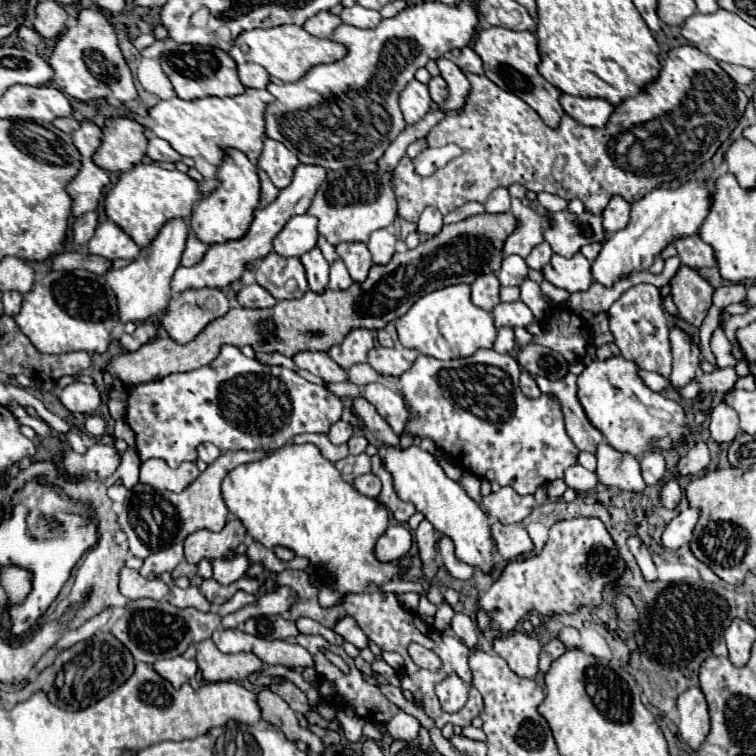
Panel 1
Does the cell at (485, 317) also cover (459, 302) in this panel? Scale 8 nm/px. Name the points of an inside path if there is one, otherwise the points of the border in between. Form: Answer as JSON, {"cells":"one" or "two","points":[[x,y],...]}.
{"cells":"one","points":[[471,313]]}

